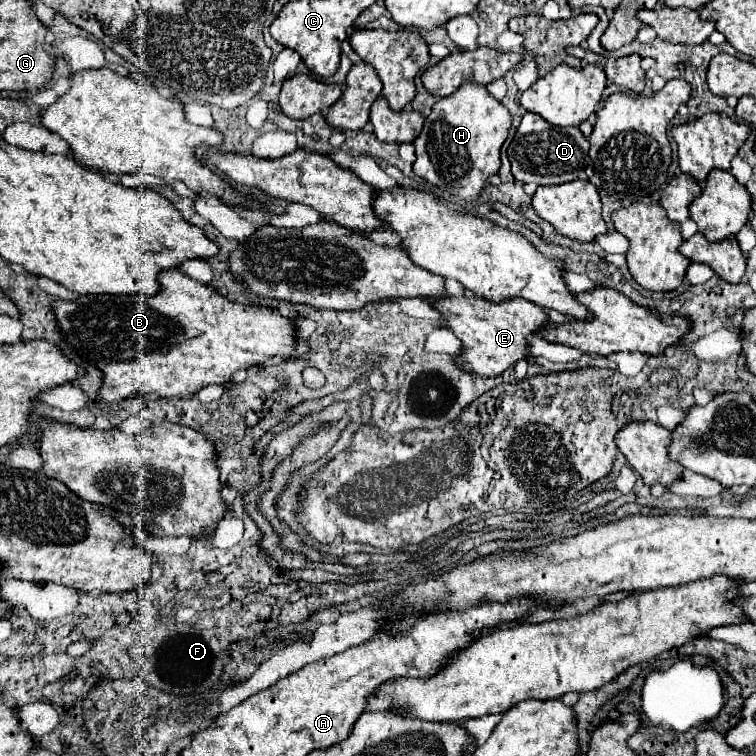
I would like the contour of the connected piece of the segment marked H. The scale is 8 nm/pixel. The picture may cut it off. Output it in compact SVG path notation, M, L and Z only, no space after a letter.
M466 83L452 95L436 101L424 121L422 133L414 139L414 173L428 183L464 199L476 201L490 175L500 169L500 147L510 131L510 113L486 87Z

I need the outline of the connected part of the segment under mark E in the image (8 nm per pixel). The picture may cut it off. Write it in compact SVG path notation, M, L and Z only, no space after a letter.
M444 295L440 301L434 301L432 307L442 315L446 329L450 329L462 341L462 351L454 357L456 367L480 377L498 377L518 359L526 359L526 337L538 331L548 319L542 307L522 297L494 303L476 295Z

